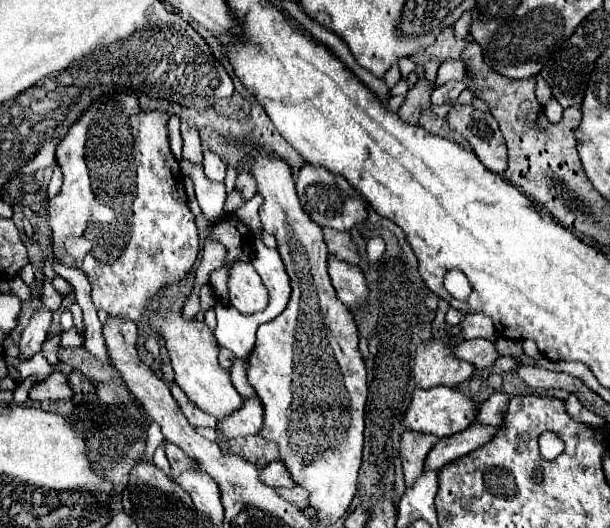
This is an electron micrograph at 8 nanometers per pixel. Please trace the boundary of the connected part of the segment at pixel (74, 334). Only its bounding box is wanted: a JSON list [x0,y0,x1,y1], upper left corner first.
[61,328,83,348]

